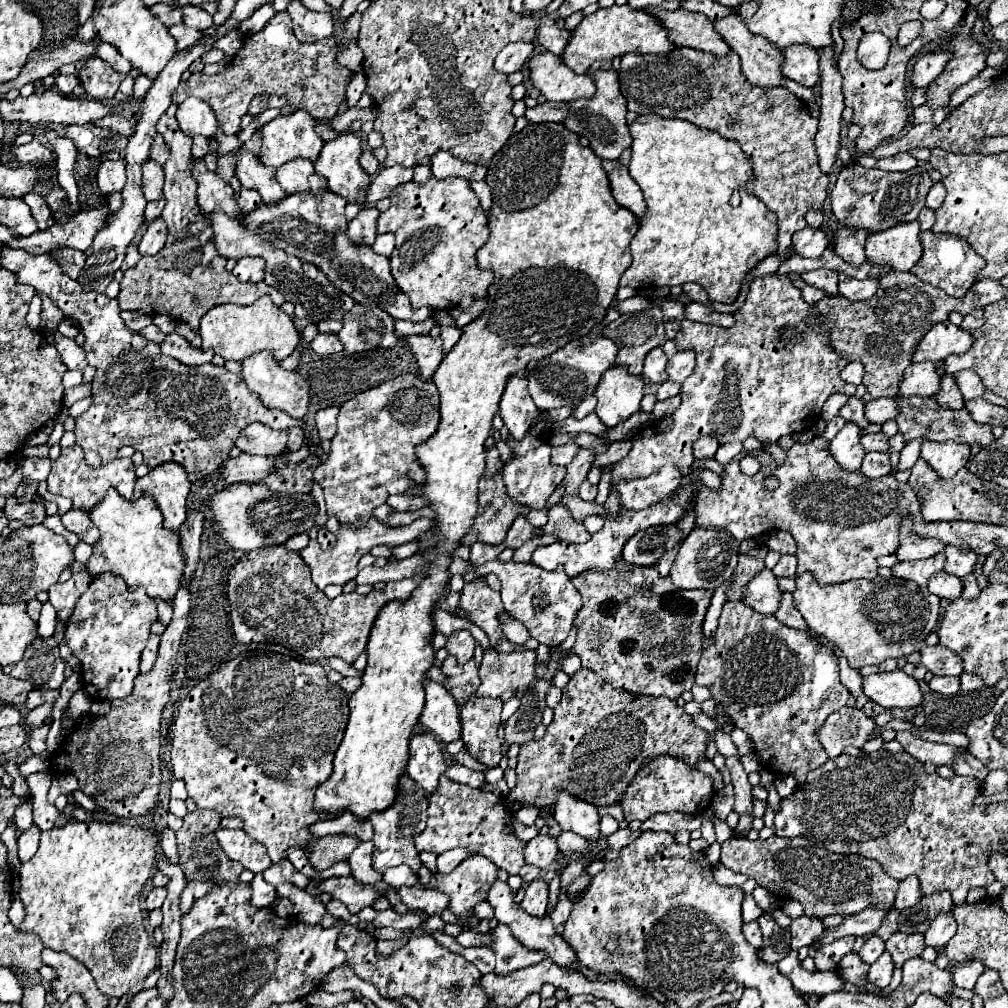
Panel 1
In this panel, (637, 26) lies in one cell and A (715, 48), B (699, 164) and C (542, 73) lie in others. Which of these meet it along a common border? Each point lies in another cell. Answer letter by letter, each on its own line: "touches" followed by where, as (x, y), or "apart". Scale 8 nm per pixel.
A: touches (663, 26)
B: apart
C: touches (571, 68)

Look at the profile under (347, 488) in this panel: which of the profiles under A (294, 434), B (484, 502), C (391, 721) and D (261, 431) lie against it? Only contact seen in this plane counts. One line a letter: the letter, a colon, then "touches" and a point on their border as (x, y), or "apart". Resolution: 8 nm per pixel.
A: apart
B: apart
C: touches (426, 438)
D: apart

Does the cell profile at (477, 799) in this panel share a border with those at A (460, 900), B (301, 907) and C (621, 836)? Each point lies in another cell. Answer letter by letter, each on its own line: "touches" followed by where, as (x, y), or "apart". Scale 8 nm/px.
A: touches (487, 858)
B: apart
C: apart

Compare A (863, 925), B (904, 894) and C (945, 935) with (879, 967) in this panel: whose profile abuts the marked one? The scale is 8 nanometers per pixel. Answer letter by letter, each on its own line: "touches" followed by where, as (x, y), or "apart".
A: apart
B: apart
C: apart

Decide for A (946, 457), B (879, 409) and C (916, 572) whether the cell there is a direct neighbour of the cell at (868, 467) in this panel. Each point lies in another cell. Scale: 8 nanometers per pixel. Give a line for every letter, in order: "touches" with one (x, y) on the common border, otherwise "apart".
A: apart
B: apart
C: apart

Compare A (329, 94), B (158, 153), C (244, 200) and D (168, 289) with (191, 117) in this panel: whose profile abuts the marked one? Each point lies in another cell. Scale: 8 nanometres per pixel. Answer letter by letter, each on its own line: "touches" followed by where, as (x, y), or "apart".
A: touches (207, 104)
B: apart
C: apart
D: touches (181, 129)

